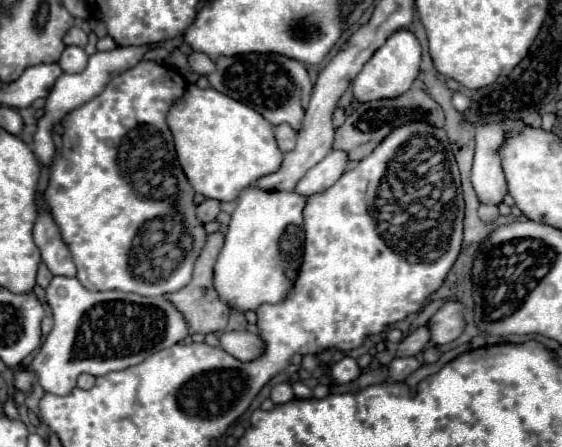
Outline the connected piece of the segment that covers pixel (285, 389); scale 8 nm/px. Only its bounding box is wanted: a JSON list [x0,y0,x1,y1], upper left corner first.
[271,383,295,403]

